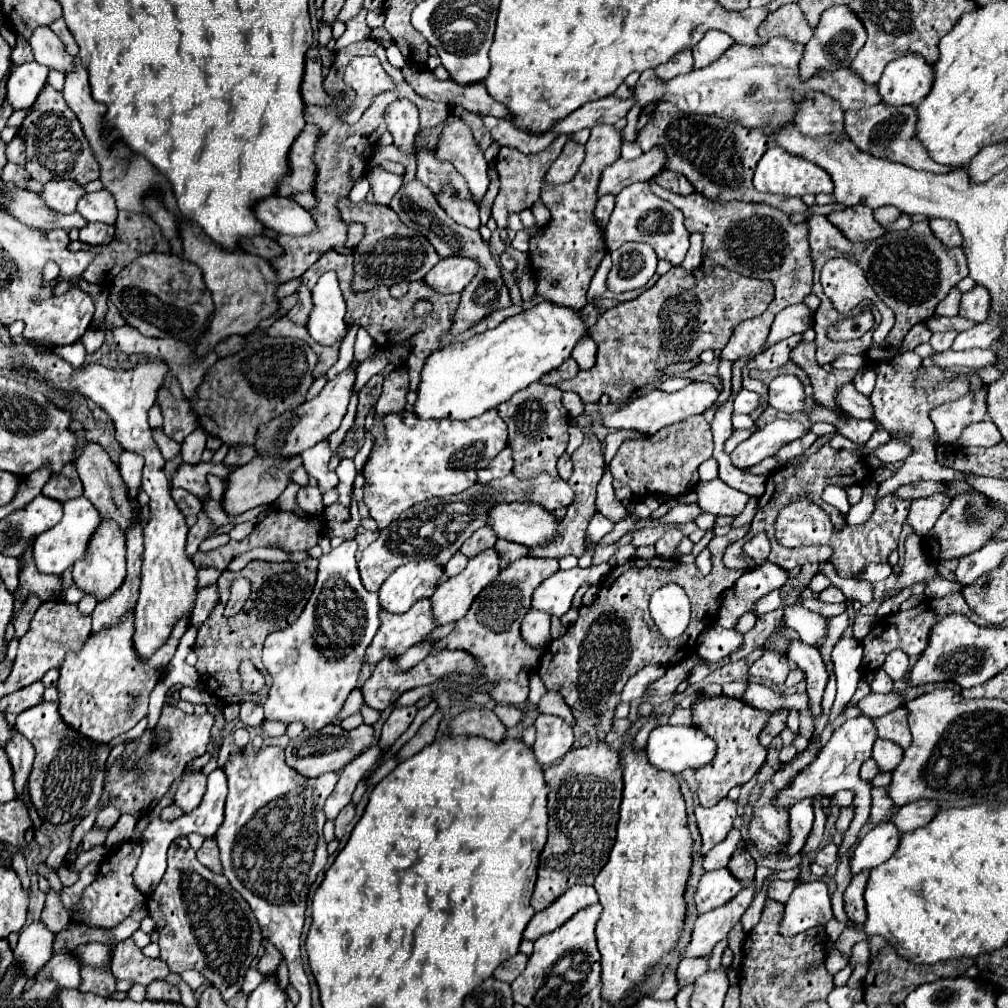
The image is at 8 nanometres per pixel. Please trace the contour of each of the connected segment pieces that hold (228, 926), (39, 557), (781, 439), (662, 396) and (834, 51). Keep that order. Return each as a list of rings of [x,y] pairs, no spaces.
[[[178,837],[170,844],[167,863],[162,882],[146,904],[152,918],[158,922],[160,958],[176,974],[184,970],[202,972],[206,980],[218,988],[224,1002],[228,1002],[240,992],[244,974],[262,944],[256,918],[248,902],[230,888],[230,882],[222,874],[214,874],[196,860],[196,852],[190,848],[187,837]]]
[[[76,498],[76,500],[70,500],[70,504],[64,504],[64,516],[62,520],[42,532],[36,540],[34,540],[34,562],[36,562],[36,568],[42,572],[42,574],[62,574],[66,568],[70,568],[76,560],[82,560],[86,550],[88,550],[88,544],[90,544],[90,538],[94,536],[96,528],[100,526],[102,518],[98,514],[98,510],[92,506],[92,502],[88,502],[88,498]]]
[[[778,418],[758,432],[754,432],[748,440],[736,446],[732,452],[732,464],[736,468],[748,468],[752,464],[758,464],[760,460],[774,456],[784,444],[790,444],[806,434],[806,428],[802,422],[792,418]]]
[[[692,382],[686,388],[678,390],[678,392],[660,392],[660,390],[652,390],[640,398],[634,398],[628,404],[622,404],[616,412],[606,414],[602,418],[602,426],[606,428],[614,428],[614,430],[636,430],[644,436],[652,436],[656,430],[680,422],[692,414],[702,414],[708,406],[714,404],[714,400],[718,398],[718,390],[706,382]]]
[[[844,6],[828,8],[820,18],[820,24],[814,30],[814,36],[804,48],[804,56],[800,60],[800,80],[808,80],[820,70],[834,72],[838,68],[848,68],[856,58],[858,50],[864,46],[864,42],[866,42],[866,30],[850,8],[844,8]]]

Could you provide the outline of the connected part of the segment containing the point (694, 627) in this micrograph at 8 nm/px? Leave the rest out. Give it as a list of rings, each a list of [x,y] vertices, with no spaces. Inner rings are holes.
[[[750,526],[732,528],[726,536],[714,536],[707,548],[711,553],[712,569],[708,576],[702,576],[696,564],[684,564],[676,560],[642,560],[632,558],[622,566],[614,566],[606,576],[600,588],[598,600],[594,606],[580,608],[578,620],[566,630],[566,634],[558,640],[552,640],[548,648],[542,652],[538,674],[546,688],[556,688],[566,704],[570,706],[576,724],[574,736],[588,736],[590,740],[602,740],[614,722],[614,708],[620,702],[622,688],[638,670],[646,664],[676,664],[682,656],[692,656],[696,652],[698,636],[708,624],[712,624],[718,616],[718,608],[722,604],[722,596],[746,570],[730,570],[724,566],[724,551],[730,544],[742,540],[750,532]],[[674,582],[684,586],[692,602],[692,620],[684,634],[676,640],[666,640],[648,612],[648,600],[654,590],[660,586]]]

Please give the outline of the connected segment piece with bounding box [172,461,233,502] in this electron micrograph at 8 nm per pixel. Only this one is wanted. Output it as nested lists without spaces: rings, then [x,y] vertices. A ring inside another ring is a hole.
[[[200,462],[198,466],[182,464],[182,466],[176,468],[176,472],[172,476],[172,486],[184,488],[186,492],[190,492],[196,498],[200,498],[200,502],[204,502],[210,496],[208,482],[206,482],[206,474],[227,478],[232,471],[233,469],[226,466],[223,462]]]

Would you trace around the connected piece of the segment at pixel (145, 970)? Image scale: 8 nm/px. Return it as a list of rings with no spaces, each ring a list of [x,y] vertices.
[[[122,940],[114,948],[112,974],[118,980],[130,980],[134,984],[148,986],[154,980],[164,980],[168,976],[168,966],[160,960],[150,960],[136,948],[134,940]]]

